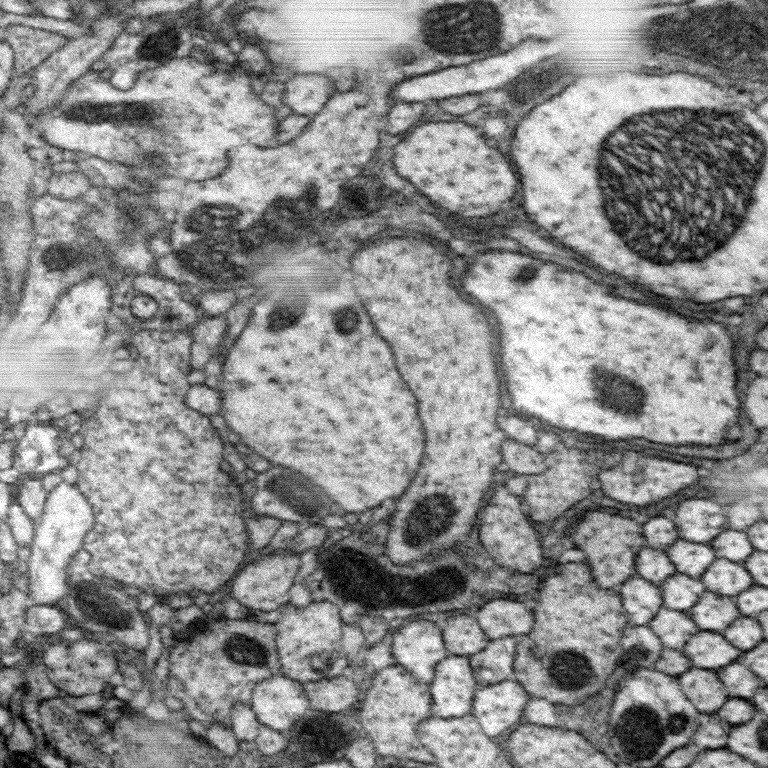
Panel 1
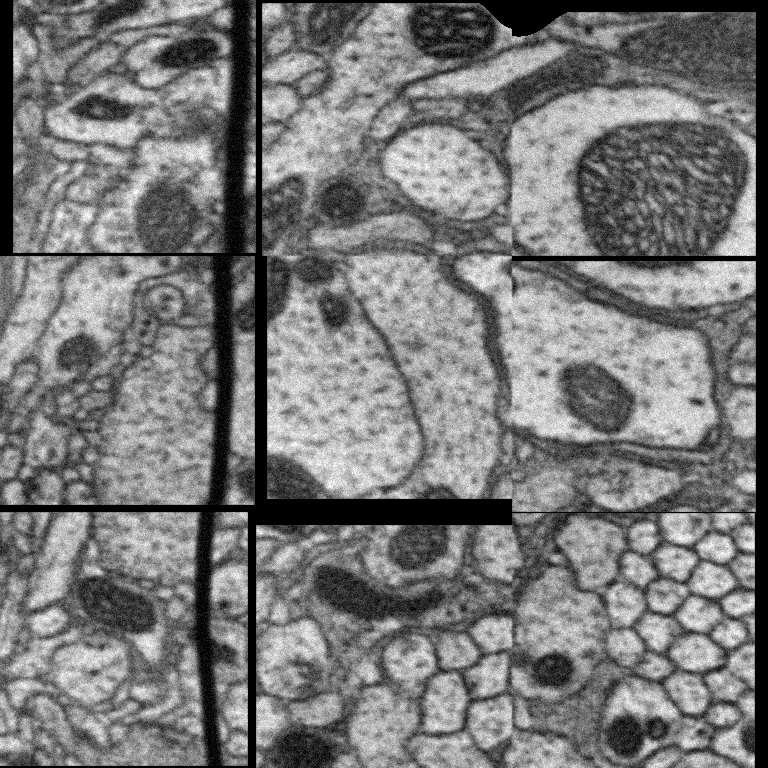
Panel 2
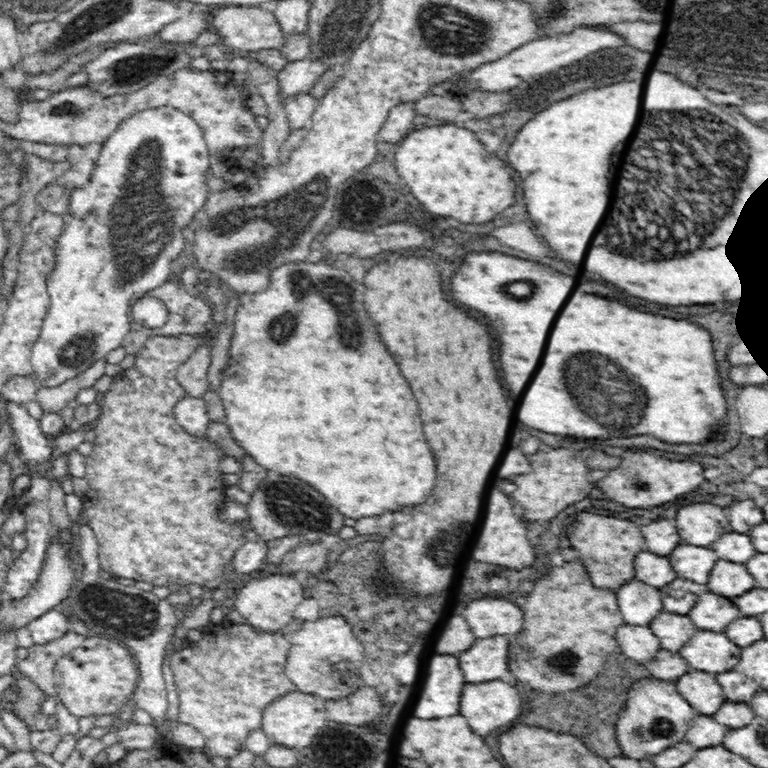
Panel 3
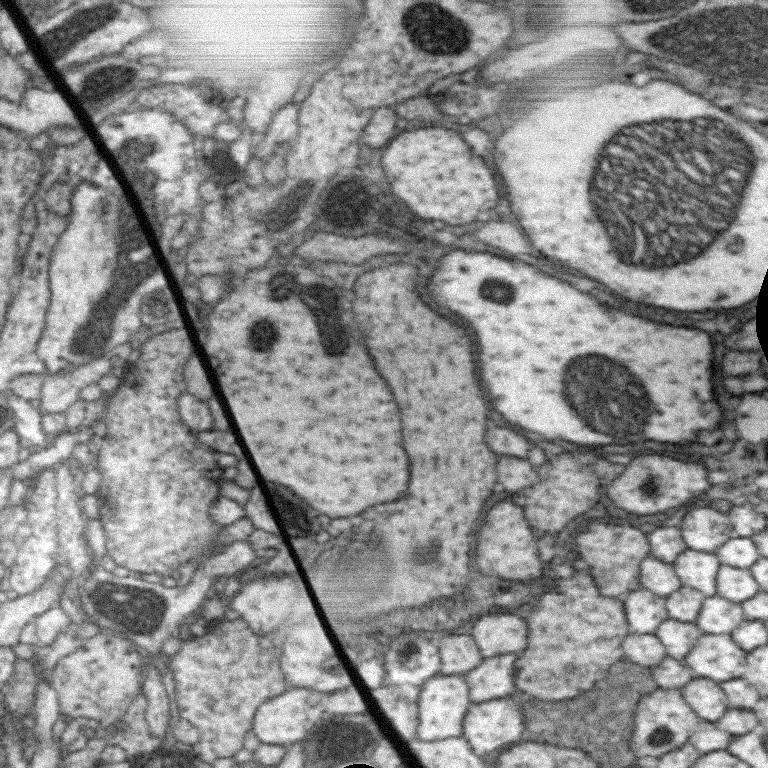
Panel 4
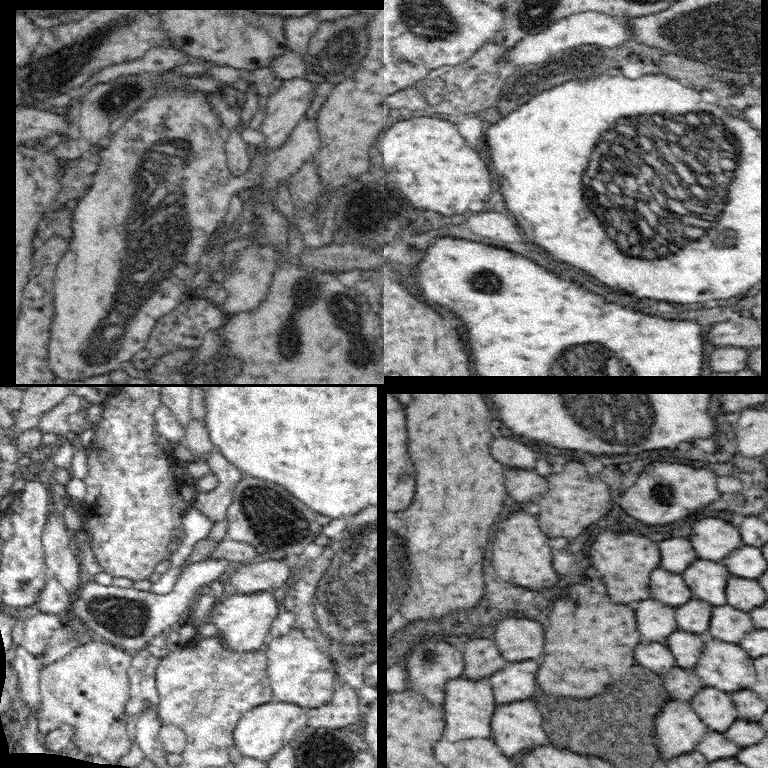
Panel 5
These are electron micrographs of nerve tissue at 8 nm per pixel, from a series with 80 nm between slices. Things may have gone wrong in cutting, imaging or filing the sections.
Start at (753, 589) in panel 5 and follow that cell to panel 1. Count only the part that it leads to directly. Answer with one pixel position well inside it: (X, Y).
(724, 577)

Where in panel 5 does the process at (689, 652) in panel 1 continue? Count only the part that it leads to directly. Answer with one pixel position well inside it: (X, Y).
(725, 666)

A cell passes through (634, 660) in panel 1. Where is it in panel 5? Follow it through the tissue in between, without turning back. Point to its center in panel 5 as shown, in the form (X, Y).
(656, 659)

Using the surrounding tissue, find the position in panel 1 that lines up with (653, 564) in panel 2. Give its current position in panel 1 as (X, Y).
(672, 563)

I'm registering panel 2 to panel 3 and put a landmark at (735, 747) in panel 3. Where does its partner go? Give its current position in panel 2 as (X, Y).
(723, 750)

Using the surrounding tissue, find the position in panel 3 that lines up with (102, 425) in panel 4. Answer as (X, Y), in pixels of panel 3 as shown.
(95, 432)

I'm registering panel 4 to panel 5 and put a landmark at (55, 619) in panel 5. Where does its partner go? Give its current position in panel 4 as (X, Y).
(70, 612)

